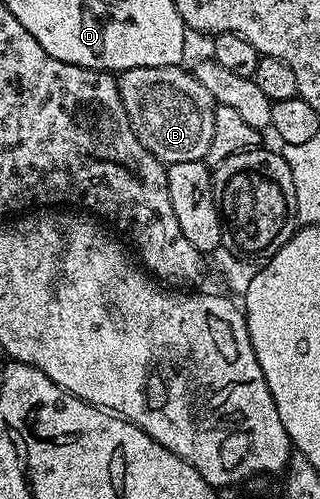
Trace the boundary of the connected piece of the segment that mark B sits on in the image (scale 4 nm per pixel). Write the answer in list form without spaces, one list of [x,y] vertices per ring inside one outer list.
[[[183,66],[174,68],[130,68],[118,73],[119,93],[124,103],[125,114],[129,118],[133,134],[156,159],[164,165],[177,162],[206,161],[209,142],[213,142],[213,114],[215,99],[197,82],[197,78]]]

